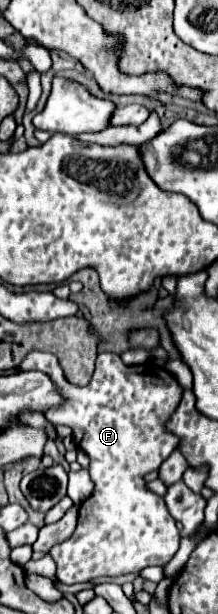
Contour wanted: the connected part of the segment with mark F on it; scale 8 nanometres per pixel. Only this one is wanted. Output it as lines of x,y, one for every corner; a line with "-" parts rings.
42,351
28,353
18,365
18,371
42,371
56,385
58,393
64,397
64,403
46,411
46,419
50,423
64,423
72,429
74,443
90,457
90,477
96,483
94,493
80,505
80,517
72,537
50,549
50,555
56,561
56,575
60,583
74,585
102,575
116,577
116,571
140,571
142,565
168,563
170,557
178,551
180,533
164,499
144,487
146,483
142,475
148,471
156,471
162,461
168,459
170,453
178,447
178,439
162,429
162,421
166,421
174,413
174,407
178,407
178,399
182,397
182,387
178,385
178,381
158,365
128,367
116,353
98,353
96,371
86,387
74,387
72,383
66,383
62,369
58,367
58,359

